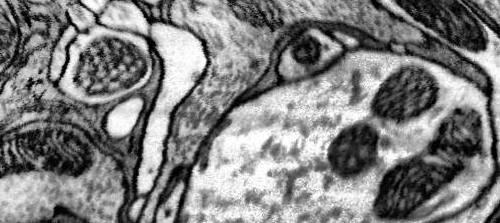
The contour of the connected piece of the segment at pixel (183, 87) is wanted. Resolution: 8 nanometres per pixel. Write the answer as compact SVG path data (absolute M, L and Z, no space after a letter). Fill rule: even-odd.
M151 21L149 41L163 61L163 79L161 79L161 87L159 87L159 93L155 97L153 109L147 115L147 125L145 125L145 133L141 139L141 161L139 161L137 177L135 177L137 195L149 195L151 189L155 187L155 181L159 177L159 169L163 165L165 139L169 137L173 111L193 91L193 87L197 85L197 81L203 77L203 73L207 69L205 45L189 29L183 29L183 27L177 27L173 23L165 23L165 21Z

